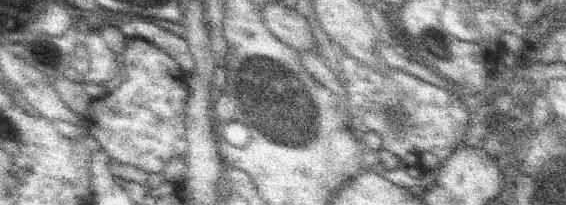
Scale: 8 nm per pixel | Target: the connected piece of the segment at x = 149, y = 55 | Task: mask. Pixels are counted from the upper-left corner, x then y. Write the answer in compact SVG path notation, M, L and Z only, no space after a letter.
M127 38L123 58L125 80L111 86L107 94L93 98L85 112L85 126L111 160L161 174L173 158L185 160L187 154L185 106L189 86L173 58L143 38Z

